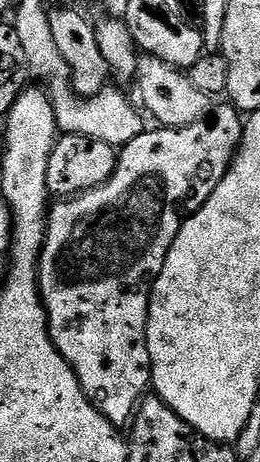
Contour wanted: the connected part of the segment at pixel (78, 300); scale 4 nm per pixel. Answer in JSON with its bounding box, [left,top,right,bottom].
[49,102,243,426]

